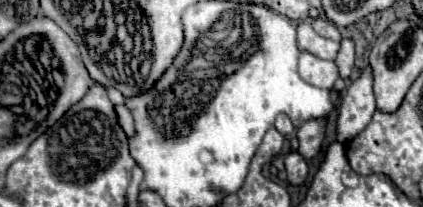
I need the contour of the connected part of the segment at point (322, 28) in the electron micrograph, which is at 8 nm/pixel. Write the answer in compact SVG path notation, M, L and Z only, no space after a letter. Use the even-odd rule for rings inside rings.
M324 17L314 19L314 21L312 21L312 27L314 27L314 31L316 31L318 35L322 35L322 37L328 37L328 39L334 39L334 41L340 41L340 39L342 39L338 27L336 27L334 23L330 23L328 19L324 19Z

